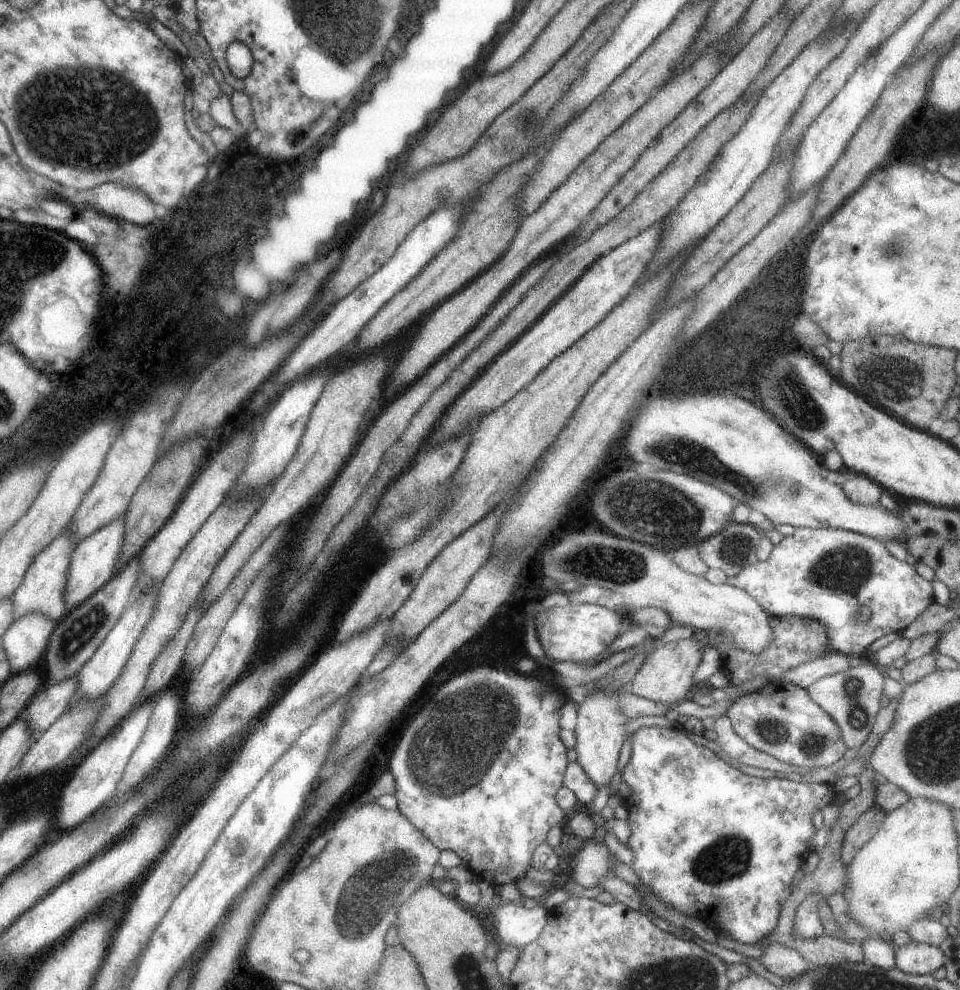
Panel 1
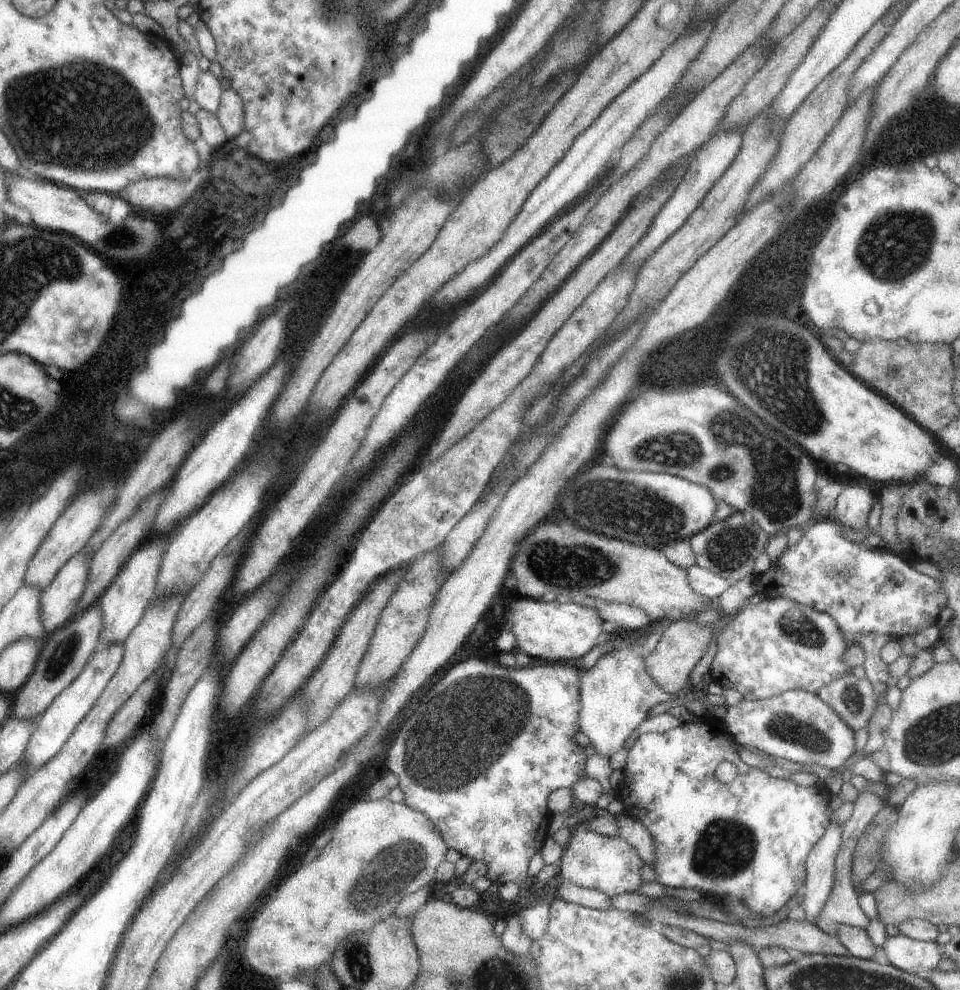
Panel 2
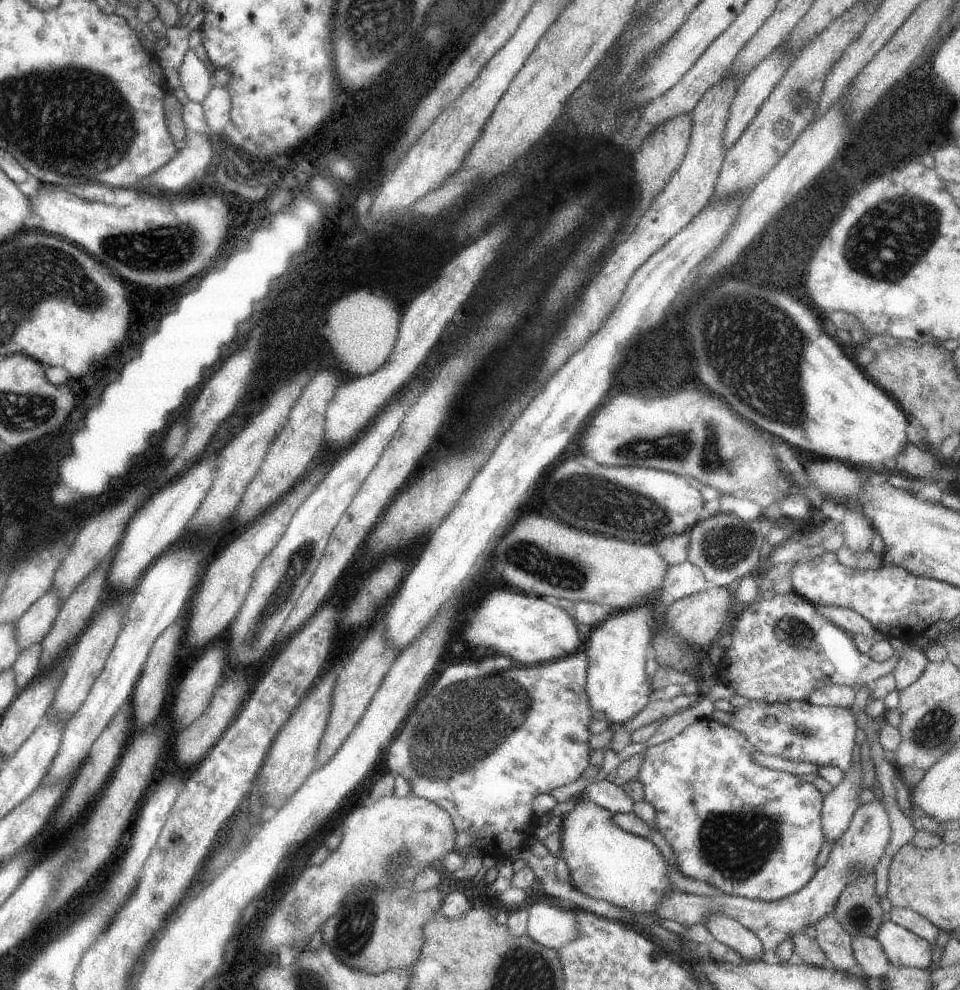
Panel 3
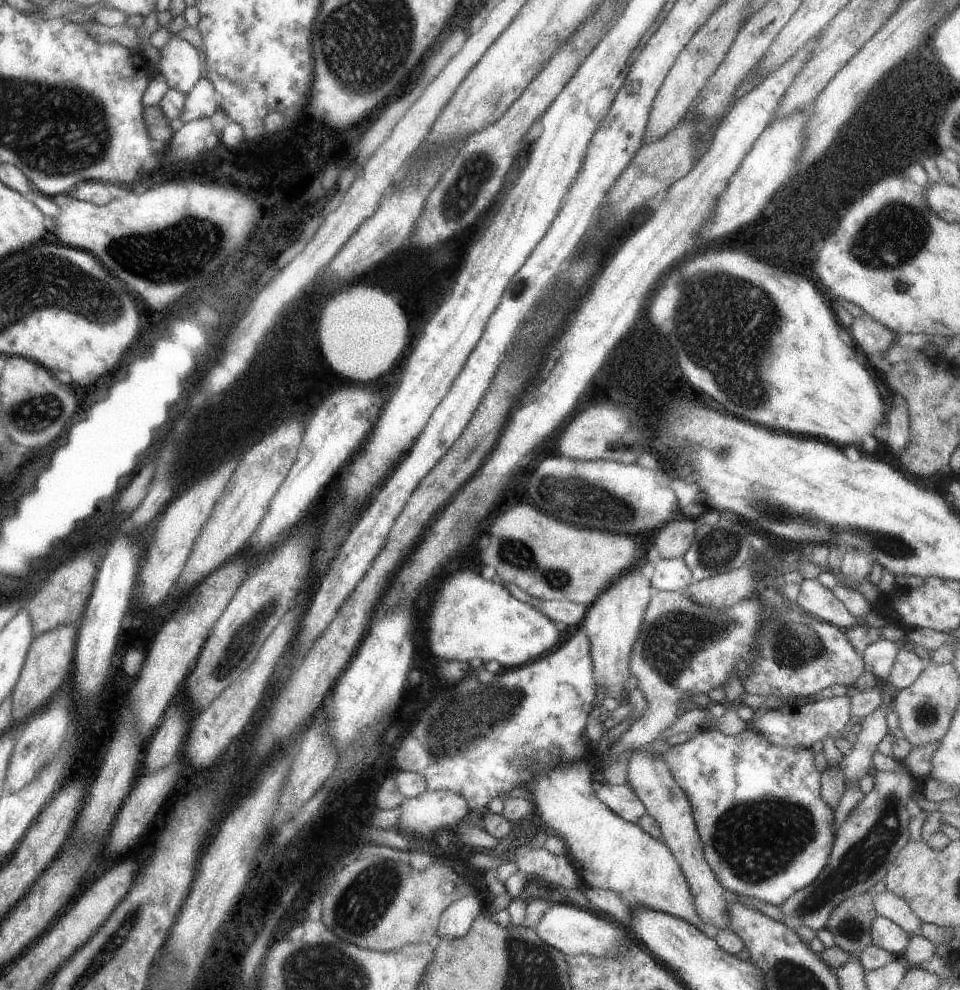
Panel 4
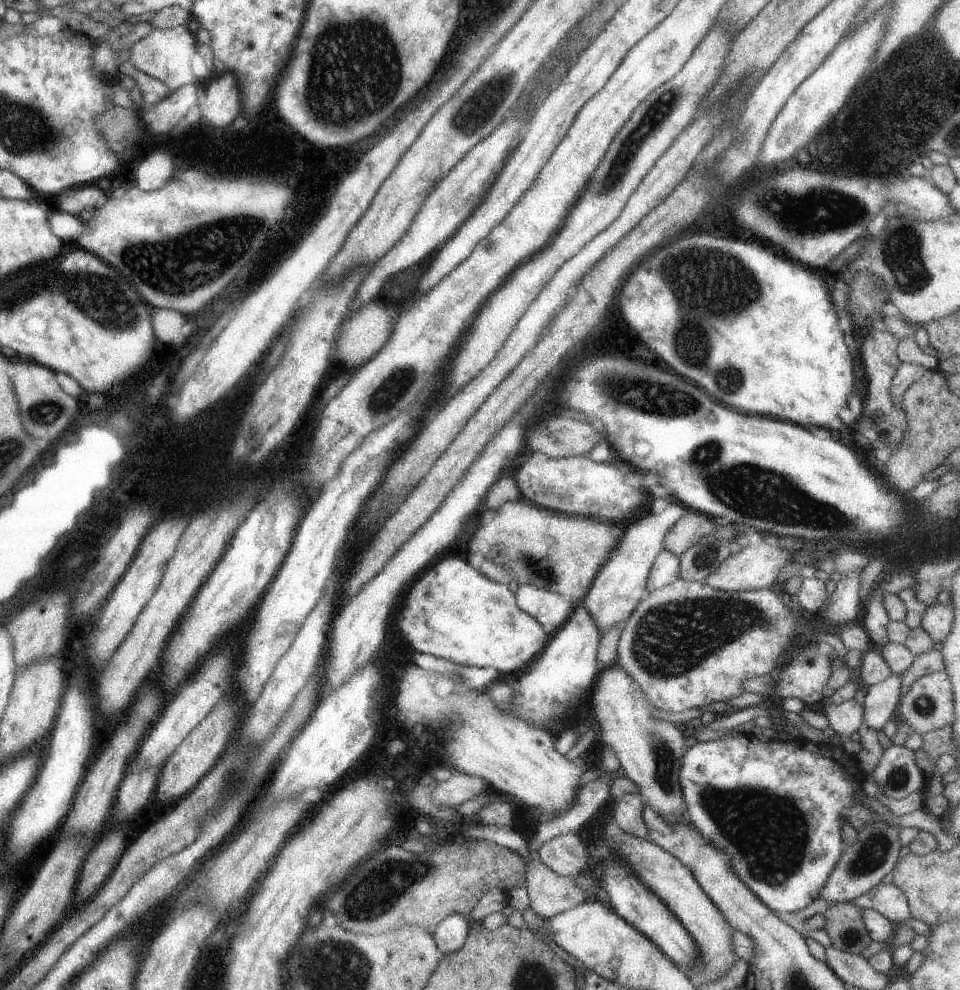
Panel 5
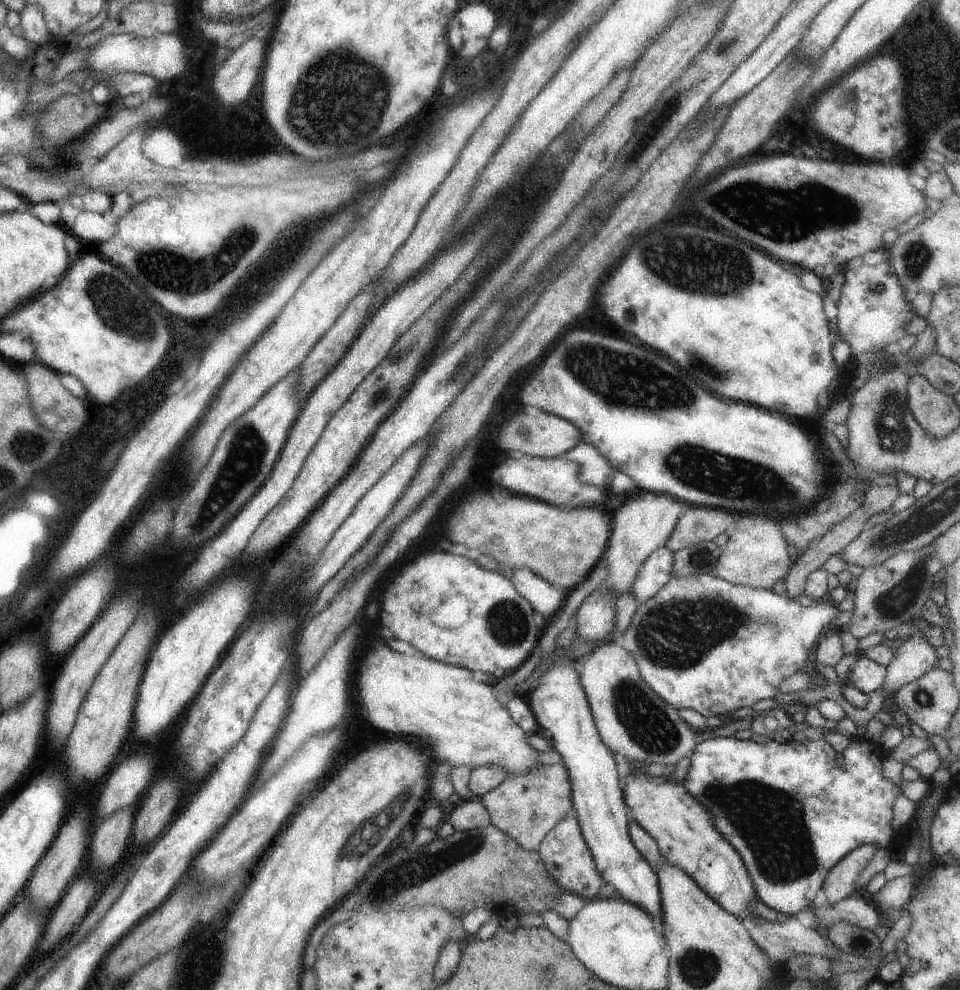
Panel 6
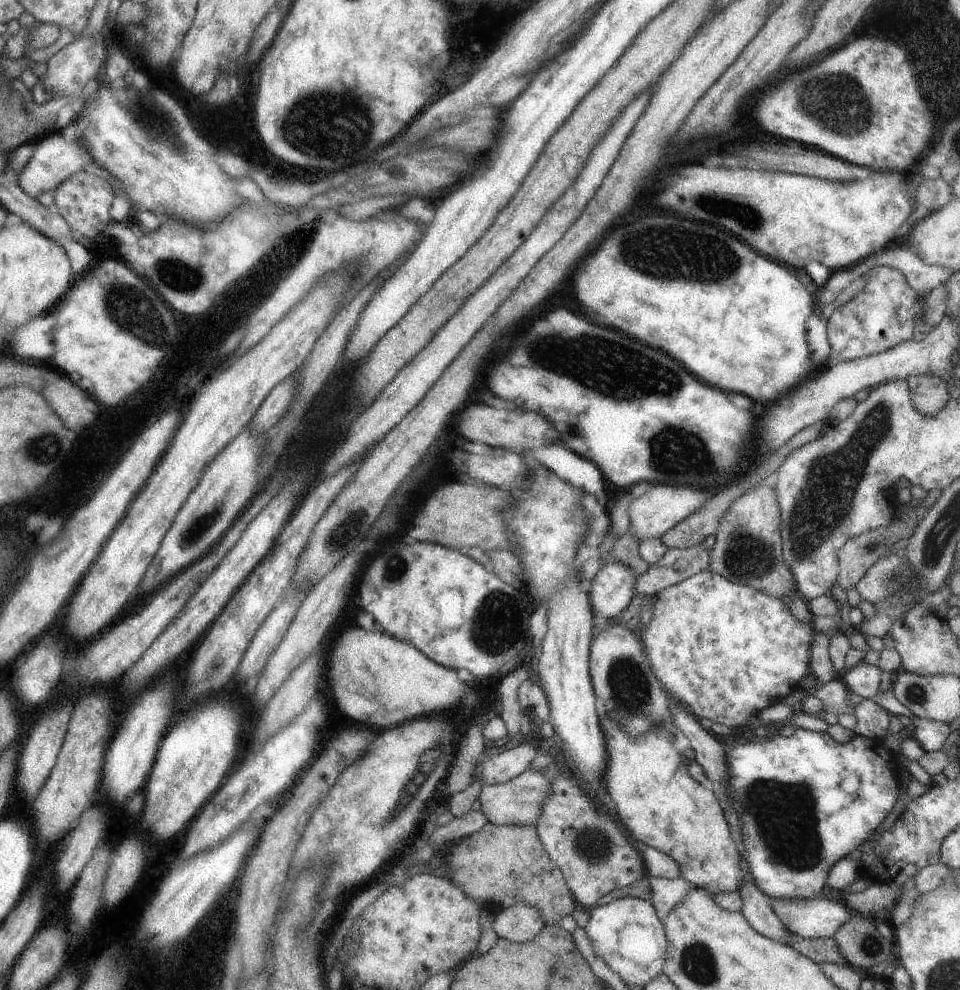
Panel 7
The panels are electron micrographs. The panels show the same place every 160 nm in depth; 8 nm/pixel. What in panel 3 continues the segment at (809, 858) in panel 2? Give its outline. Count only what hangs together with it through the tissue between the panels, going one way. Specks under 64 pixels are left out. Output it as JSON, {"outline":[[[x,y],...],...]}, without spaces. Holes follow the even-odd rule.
{"outline":[[[851,760],[849,766],[836,786],[822,800],[820,810],[821,828],[825,840],[831,841],[832,846],[845,832],[853,811],[858,807],[857,796],[863,792],[861,783],[860,762]]]}

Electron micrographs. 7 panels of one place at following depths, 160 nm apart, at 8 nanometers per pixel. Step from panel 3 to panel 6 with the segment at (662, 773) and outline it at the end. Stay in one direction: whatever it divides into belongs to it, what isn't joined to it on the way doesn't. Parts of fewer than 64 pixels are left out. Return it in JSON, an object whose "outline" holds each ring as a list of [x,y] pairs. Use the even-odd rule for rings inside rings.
{"outline":[[[861,736],[850,738],[849,744],[837,753],[825,739],[807,740],[807,742],[789,739],[786,742],[777,742],[769,737],[767,742],[760,744],[751,739],[738,740],[733,737],[714,737],[699,741],[693,747],[688,758],[690,759],[690,766],[681,784],[689,794],[693,795],[693,798],[697,799],[697,802],[700,802],[712,814],[717,830],[737,851],[738,858],[741,858],[741,862],[752,882],[755,900],[773,908],[776,912],[794,916],[799,910],[809,908],[813,902],[818,900],[821,884],[823,884],[827,872],[848,852],[865,843],[875,844],[877,849],[888,850],[896,836],[896,832],[891,829],[889,822],[891,822],[893,800],[899,796],[900,788],[881,775],[881,764],[887,758],[887,751],[878,742],[875,743]]]}

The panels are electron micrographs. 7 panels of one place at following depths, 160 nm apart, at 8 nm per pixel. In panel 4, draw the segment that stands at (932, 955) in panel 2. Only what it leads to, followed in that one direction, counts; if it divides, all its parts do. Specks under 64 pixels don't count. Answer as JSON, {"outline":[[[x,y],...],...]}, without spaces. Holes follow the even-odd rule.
{"outline":[[[876,915],[869,926],[869,937],[872,944],[898,957],[902,956],[910,935],[891,920]]]}

